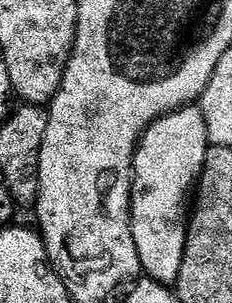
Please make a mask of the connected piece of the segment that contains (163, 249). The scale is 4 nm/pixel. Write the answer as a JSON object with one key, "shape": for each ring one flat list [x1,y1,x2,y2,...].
{"shape":[[197,104,183,106,157,119,145,129,144,136,137,144,137,153,133,156,133,191,129,201,131,232,135,236,135,248,139,252,144,277,152,278,160,286,172,287,179,276,179,268,183,268,183,252,191,217,191,195,200,179,210,145,205,117]]}

